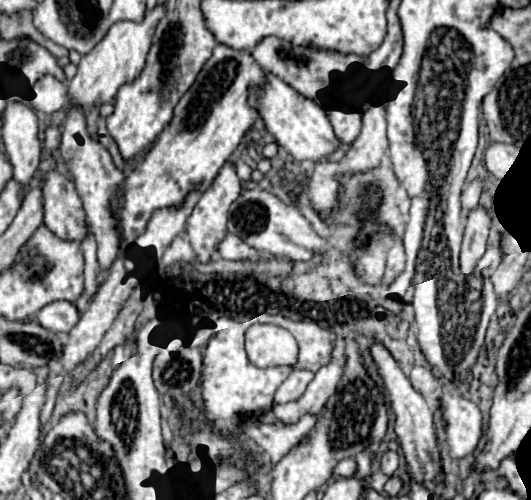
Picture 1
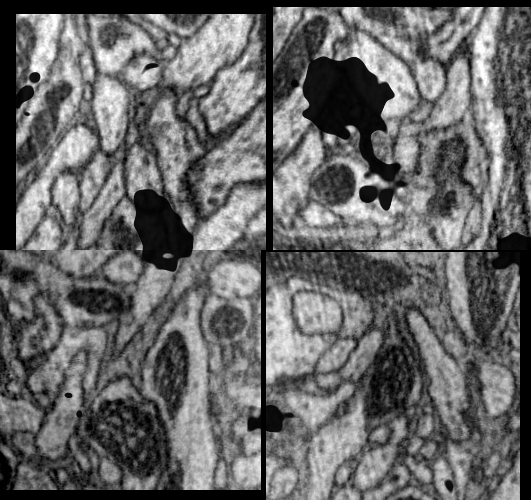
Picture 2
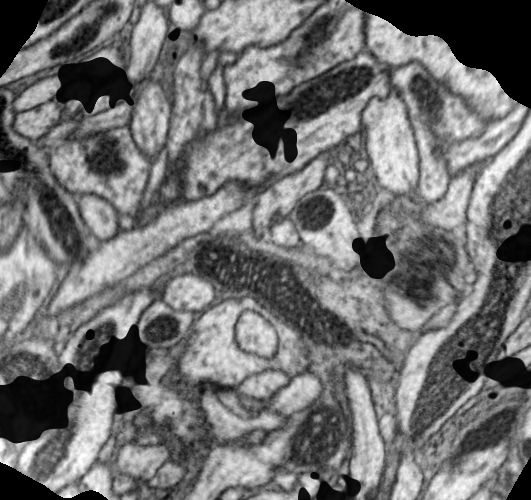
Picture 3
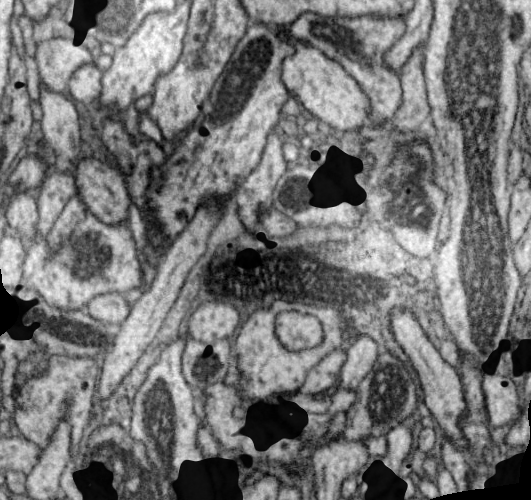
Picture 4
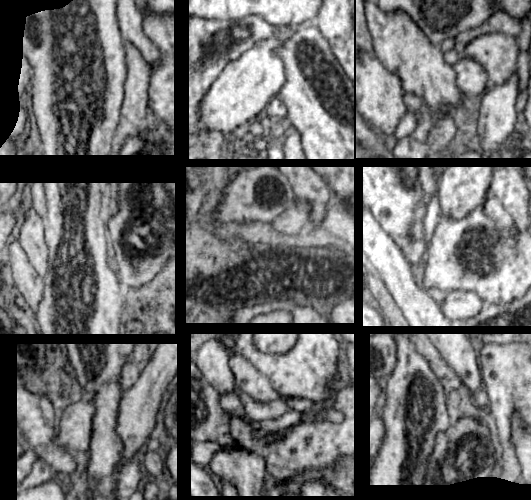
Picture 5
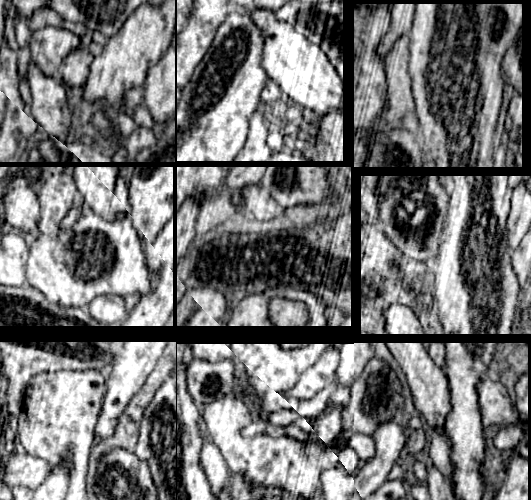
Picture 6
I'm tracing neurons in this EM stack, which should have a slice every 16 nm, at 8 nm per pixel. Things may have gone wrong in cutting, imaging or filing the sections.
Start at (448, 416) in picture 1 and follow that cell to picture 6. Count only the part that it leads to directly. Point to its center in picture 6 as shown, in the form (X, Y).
(495, 403)

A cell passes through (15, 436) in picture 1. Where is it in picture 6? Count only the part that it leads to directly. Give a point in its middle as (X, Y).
(49, 499)

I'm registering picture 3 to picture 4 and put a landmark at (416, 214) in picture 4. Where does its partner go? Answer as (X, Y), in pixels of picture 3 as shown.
(416, 293)

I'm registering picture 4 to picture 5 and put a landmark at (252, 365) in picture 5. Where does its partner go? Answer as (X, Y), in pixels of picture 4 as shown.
(323, 359)

